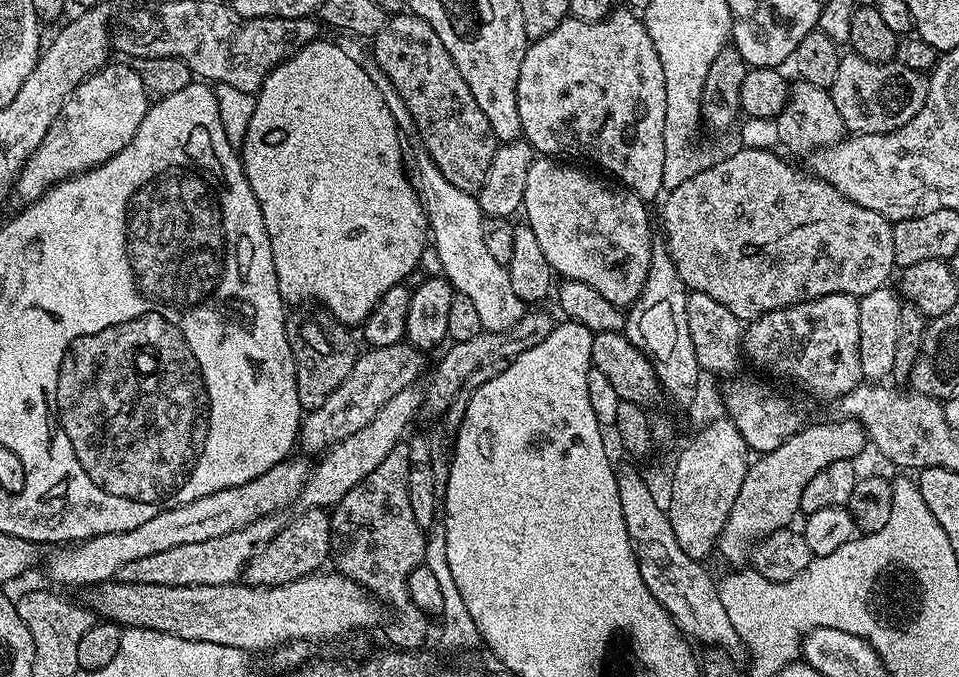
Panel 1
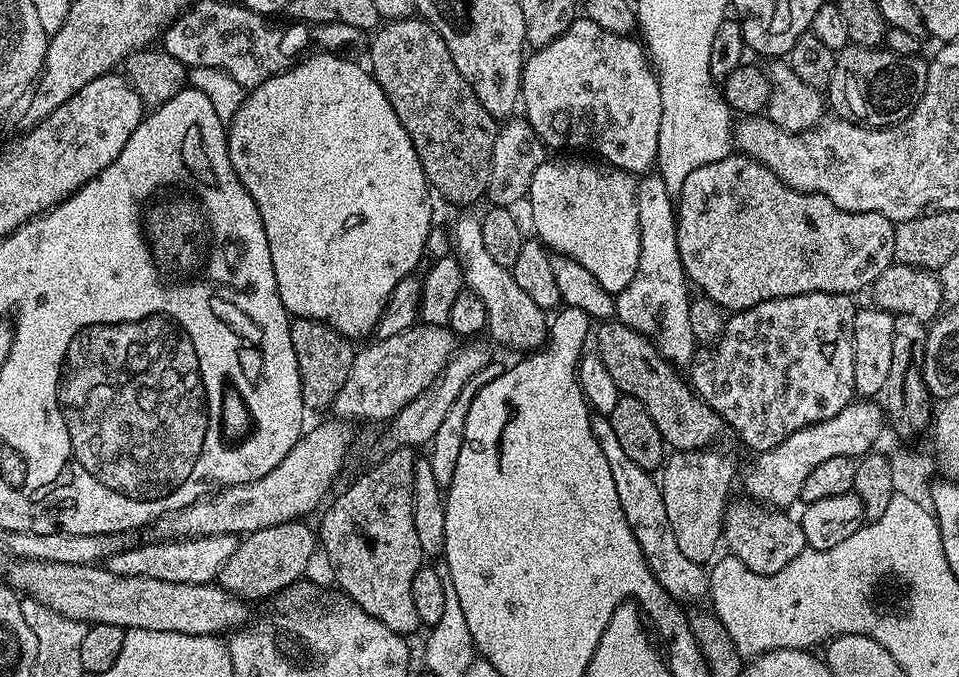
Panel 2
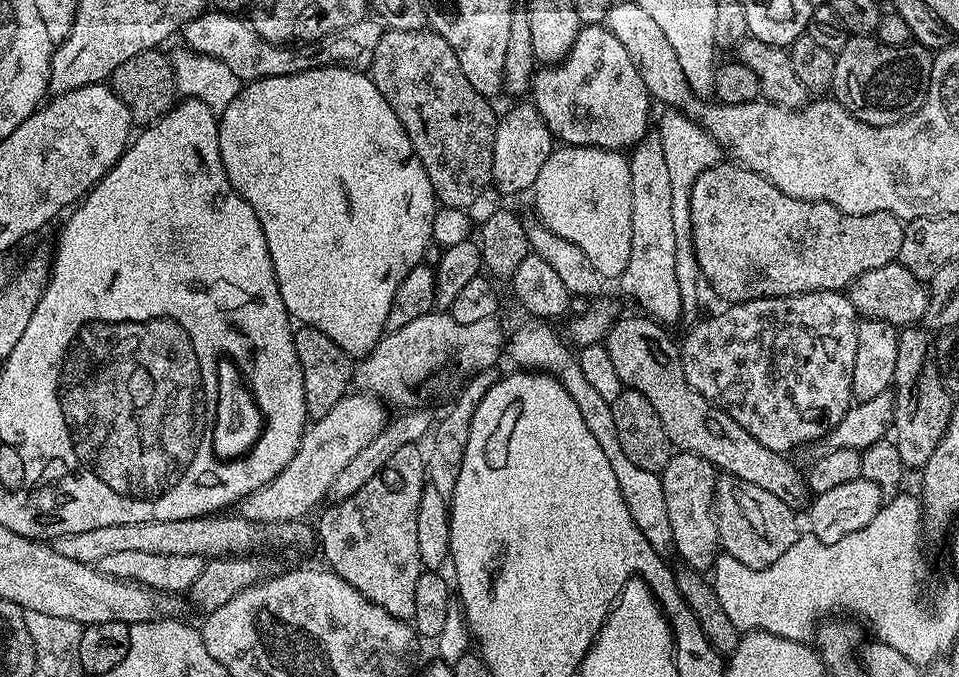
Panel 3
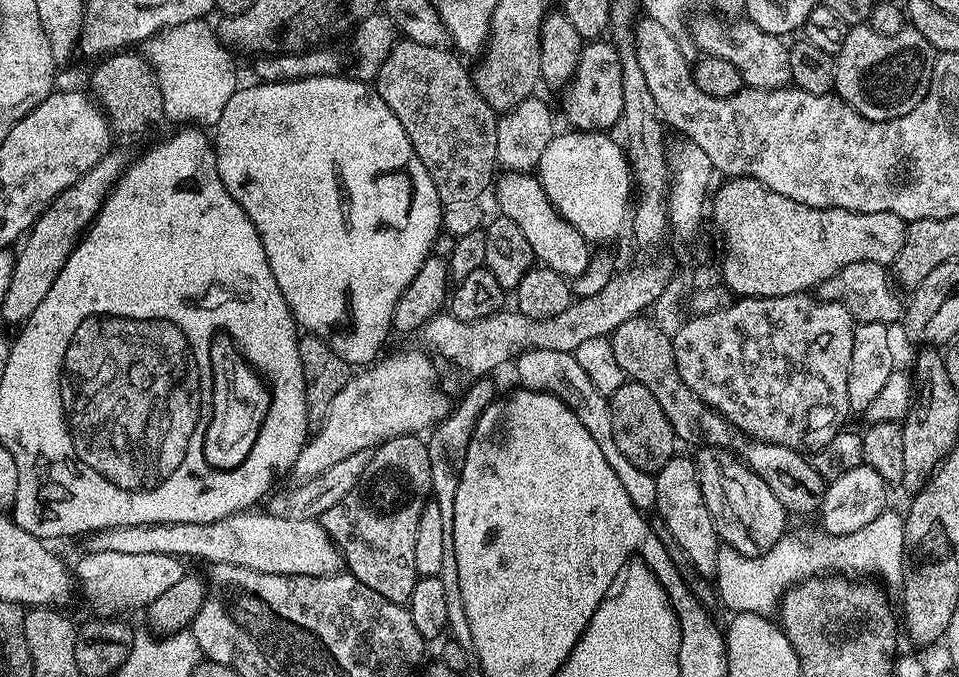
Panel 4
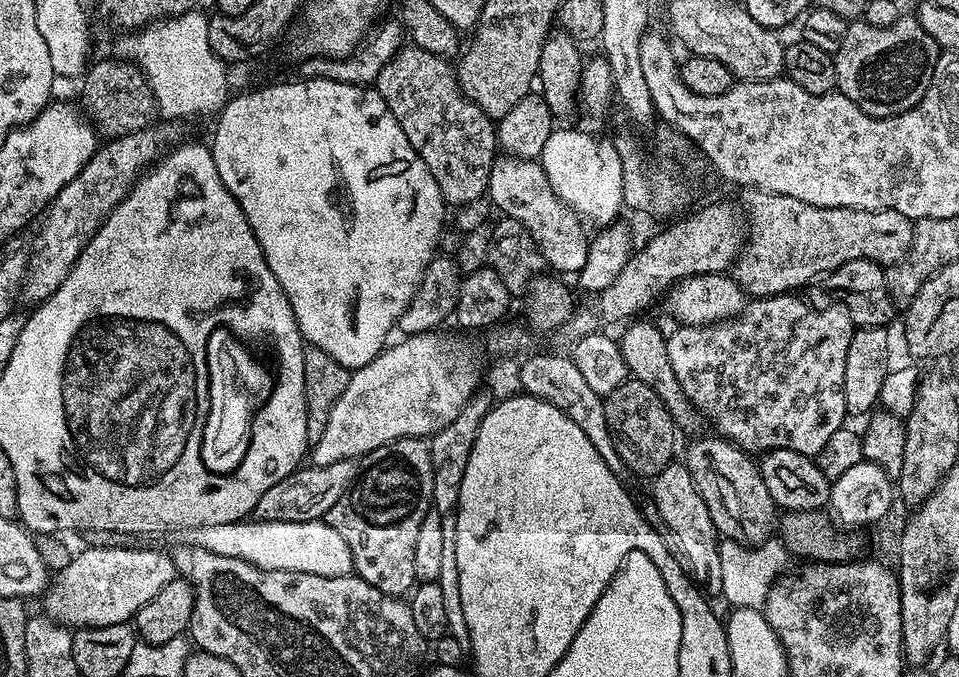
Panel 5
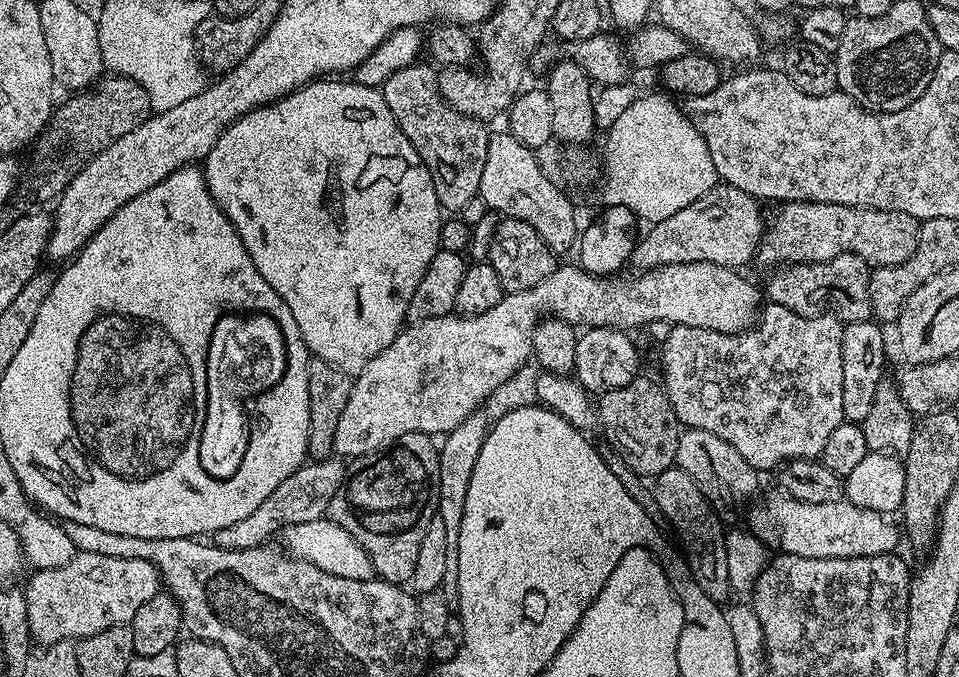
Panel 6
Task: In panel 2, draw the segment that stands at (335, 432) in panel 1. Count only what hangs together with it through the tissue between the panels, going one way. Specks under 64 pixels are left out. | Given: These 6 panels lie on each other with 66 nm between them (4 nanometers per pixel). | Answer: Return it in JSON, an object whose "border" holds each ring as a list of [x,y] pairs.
{"border":[[[424,324],[406,330],[402,334],[394,334],[394,338],[373,339],[369,348],[360,348],[354,358],[354,366],[350,366],[350,374],[346,382],[342,382],[342,390],[334,398],[331,411],[345,422],[356,420],[391,421],[422,390],[426,390],[440,376],[440,371],[448,365],[448,359],[458,347],[458,340],[447,327],[435,324]]]}

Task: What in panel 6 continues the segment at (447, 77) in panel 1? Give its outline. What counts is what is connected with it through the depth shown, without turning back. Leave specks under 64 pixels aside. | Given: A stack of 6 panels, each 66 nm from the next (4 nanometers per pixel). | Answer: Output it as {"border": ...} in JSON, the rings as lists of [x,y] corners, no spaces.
{"border":[[[417,62],[390,74],[382,91],[386,106],[390,106],[390,114],[394,114],[402,134],[410,138],[426,170],[430,170],[441,209],[448,211],[449,208],[450,213],[456,214],[480,195],[490,128],[485,121],[475,120],[449,106],[440,93],[437,69],[431,63],[424,63]]]}

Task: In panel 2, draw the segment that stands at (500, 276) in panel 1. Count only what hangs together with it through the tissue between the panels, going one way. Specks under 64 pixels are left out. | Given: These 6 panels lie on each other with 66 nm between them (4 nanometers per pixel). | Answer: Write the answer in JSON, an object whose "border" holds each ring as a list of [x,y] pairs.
{"border":[[[479,215],[457,218],[456,225],[450,228],[454,255],[464,272],[467,291],[478,294],[478,298],[482,298],[486,306],[487,335],[492,335],[498,343],[505,344],[508,348],[517,348],[520,354],[527,354],[539,349],[547,341],[549,317],[545,309],[540,308],[538,302],[534,302],[534,298],[530,298],[530,294],[526,294],[522,286],[518,286],[518,282],[514,282],[511,268],[498,266],[498,262],[494,262],[494,258],[486,251],[480,221]]]}

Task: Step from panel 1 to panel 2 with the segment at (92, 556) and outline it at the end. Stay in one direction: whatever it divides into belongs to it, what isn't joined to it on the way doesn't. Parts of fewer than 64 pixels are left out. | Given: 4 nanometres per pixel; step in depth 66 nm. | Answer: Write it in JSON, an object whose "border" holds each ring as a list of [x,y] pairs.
{"border":[[[331,418],[325,424],[320,424],[317,428],[309,427],[300,437],[300,441],[262,478],[254,482],[245,484],[229,484],[221,487],[210,496],[205,496],[194,501],[190,506],[186,506],[177,512],[167,512],[155,521],[154,528],[160,532],[172,532],[176,538],[195,538],[198,536],[234,536],[239,537],[241,534],[266,530],[270,526],[285,524],[287,520],[299,520],[307,517],[307,512],[312,512],[316,507],[321,507],[320,499],[328,492],[328,487],[335,480],[336,475],[340,472],[340,467],[344,464],[344,459],[348,456],[348,447],[352,444],[351,423],[345,422],[339,418]]]}

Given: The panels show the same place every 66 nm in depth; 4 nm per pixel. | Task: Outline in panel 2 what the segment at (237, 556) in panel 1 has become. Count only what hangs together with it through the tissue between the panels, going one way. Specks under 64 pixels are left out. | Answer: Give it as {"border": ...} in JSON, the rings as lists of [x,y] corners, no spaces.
{"border":[[[234,536],[172,538],[169,541],[169,544],[142,544],[138,548],[122,548],[108,557],[106,566],[119,576],[162,578],[162,582],[183,584],[210,584],[219,577],[226,558],[236,552],[238,543]]]}

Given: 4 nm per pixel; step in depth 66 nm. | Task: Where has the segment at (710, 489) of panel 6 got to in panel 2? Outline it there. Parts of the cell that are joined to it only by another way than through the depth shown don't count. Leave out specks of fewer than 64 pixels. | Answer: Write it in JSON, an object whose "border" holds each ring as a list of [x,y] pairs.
{"border":[[[733,499],[724,509],[723,543],[726,548],[728,544],[727,551],[737,556],[747,568],[754,570],[754,574],[763,576],[778,574],[778,570],[790,566],[790,562],[798,558],[798,554],[806,551],[804,531],[800,521],[793,517],[791,520],[787,511],[773,510],[751,499],[743,499]]]}

